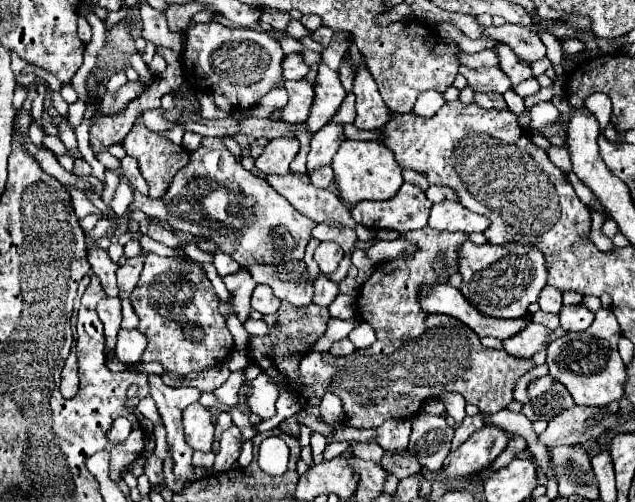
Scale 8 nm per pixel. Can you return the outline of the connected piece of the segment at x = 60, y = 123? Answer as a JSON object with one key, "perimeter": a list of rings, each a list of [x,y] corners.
{"perimeter":[[[45,84],[45,110],[47,110],[47,114],[51,116],[51,122],[55,124],[57,136],[61,138],[61,142],[67,146],[67,150],[71,152],[73,158],[79,158],[81,154],[79,154],[79,150],[77,150],[75,128],[69,124],[69,120],[67,120],[65,116],[61,116],[61,114],[55,110],[55,106],[53,106],[53,102],[51,102],[51,94],[53,94],[53,92],[51,92],[49,84]]]}

